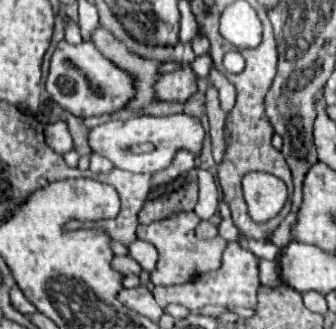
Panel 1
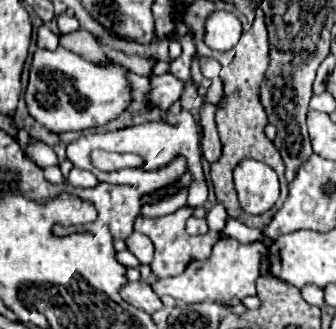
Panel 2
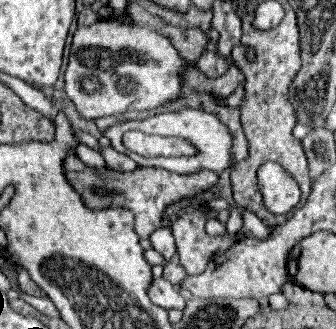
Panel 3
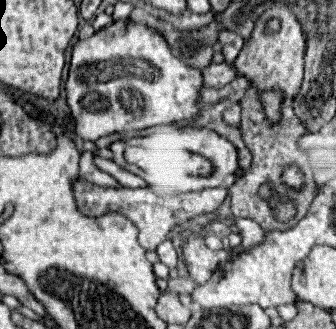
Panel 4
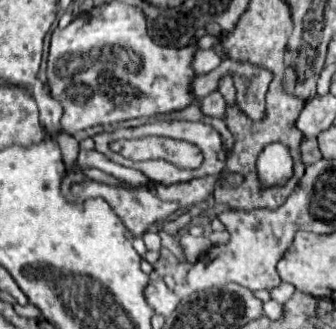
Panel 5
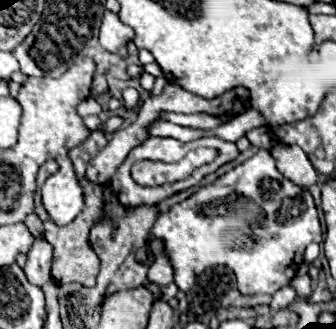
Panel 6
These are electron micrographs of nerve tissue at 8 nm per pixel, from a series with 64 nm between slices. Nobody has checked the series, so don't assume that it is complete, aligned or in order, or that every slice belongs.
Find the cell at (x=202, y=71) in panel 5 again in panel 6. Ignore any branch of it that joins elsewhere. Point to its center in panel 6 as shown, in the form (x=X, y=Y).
(x=160, y=273)

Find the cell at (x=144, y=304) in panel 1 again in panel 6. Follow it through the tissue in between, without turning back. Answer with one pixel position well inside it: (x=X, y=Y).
(x=113, y=35)

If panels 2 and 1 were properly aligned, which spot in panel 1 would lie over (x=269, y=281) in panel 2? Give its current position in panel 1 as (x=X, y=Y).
(x=275, y=291)

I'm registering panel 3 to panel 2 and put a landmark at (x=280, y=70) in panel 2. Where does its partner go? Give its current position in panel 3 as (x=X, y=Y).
(x=306, y=72)

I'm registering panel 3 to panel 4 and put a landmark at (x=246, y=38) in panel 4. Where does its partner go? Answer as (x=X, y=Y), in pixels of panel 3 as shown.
(x=247, y=26)

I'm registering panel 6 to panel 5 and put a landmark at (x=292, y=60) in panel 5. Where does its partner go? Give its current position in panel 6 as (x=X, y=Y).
(x=88, y=302)

